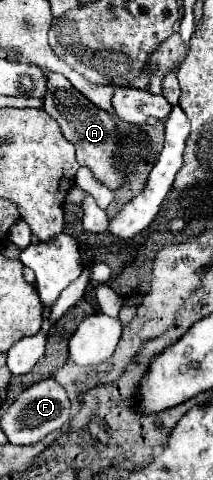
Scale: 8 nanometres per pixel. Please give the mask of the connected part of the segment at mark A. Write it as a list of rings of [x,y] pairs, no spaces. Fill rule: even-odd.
[[[45,72],[45,78],[47,78],[47,92],[43,98],[43,104],[45,104],[43,108],[49,116],[57,120],[57,124],[63,130],[63,136],[75,144],[77,162],[81,166],[91,168],[93,176],[99,182],[103,182],[107,188],[117,190],[125,182],[125,176],[115,168],[115,162],[113,162],[113,148],[117,144],[113,116],[89,104],[89,100],[85,100],[85,96],[81,96],[81,92],[77,92],[69,84],[69,80],[65,80],[65,76],[55,72]]]

